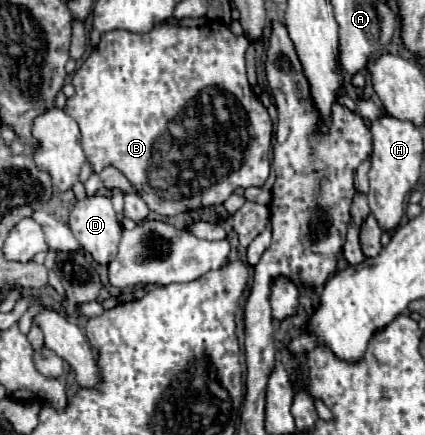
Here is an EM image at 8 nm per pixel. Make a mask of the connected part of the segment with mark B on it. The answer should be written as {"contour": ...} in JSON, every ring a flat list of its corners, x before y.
{"contour":[[206,22,204,26,196,26,196,28,160,24,148,34,134,34,126,30,112,30,104,34,100,48,94,50,72,76,72,86,76,88,76,94,66,102,66,108,64,108,66,114,72,116,80,126,82,148,86,154,86,162,92,166,92,170,98,174,106,166,118,168,138,190,138,194,148,204,148,208,168,218,182,212,194,212,200,208,222,204,236,188,262,186,270,172,268,152,270,152,270,142,272,142,272,120,268,116,268,110,262,106,262,102,254,98,252,88,248,84,246,64,244,64,246,48,248,48,248,40,244,36,234,36,230,28,222,22]]}

